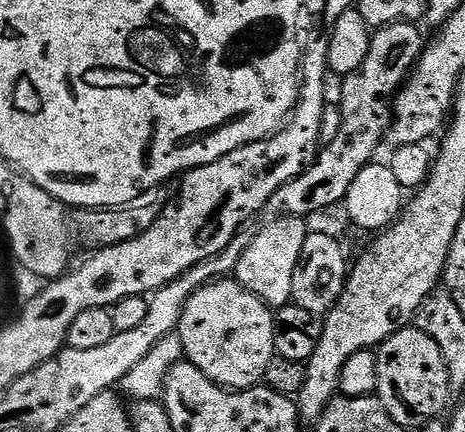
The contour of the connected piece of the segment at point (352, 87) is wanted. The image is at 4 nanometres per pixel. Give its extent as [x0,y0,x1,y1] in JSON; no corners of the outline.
[264,21,424,219]

